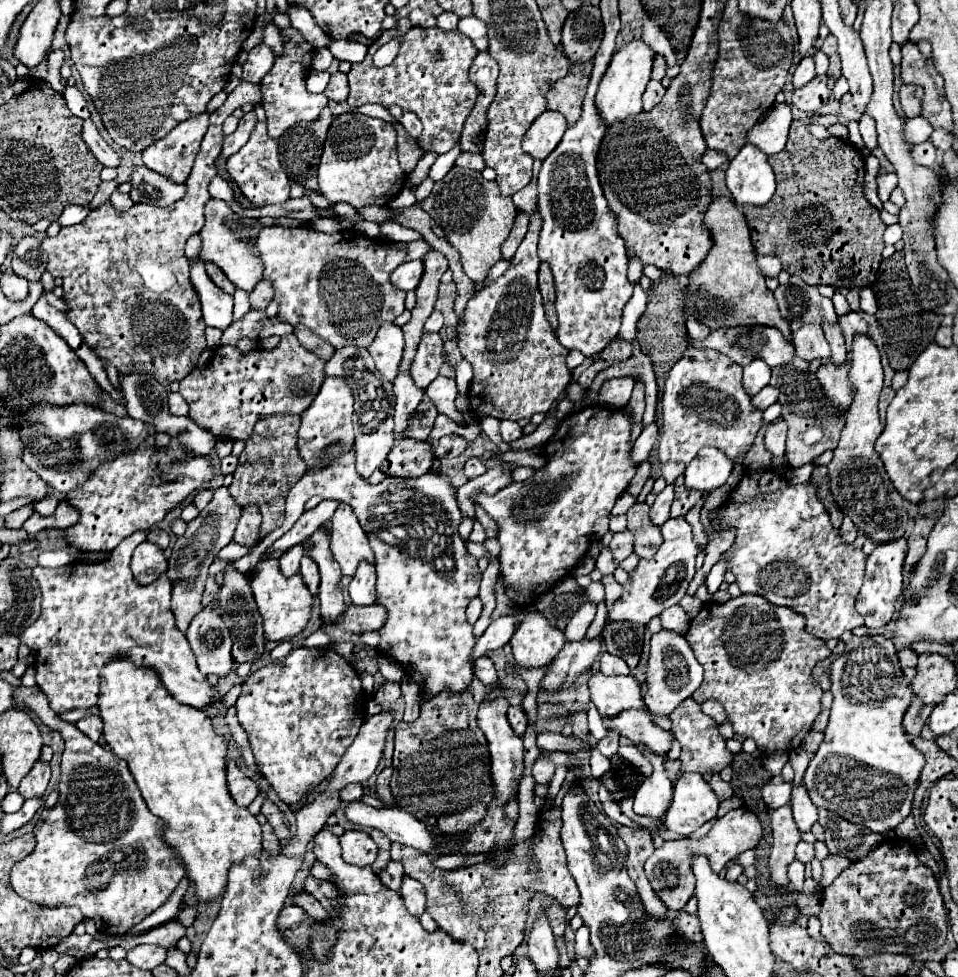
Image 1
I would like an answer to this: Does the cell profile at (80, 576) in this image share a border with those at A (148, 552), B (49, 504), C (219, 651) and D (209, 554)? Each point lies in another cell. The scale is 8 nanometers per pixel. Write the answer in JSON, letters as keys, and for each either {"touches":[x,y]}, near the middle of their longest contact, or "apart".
{"A":{"touches":[131,568]},"B":"apart","C":{"touches":[194,656]},"D":{"touches":[170,605]}}

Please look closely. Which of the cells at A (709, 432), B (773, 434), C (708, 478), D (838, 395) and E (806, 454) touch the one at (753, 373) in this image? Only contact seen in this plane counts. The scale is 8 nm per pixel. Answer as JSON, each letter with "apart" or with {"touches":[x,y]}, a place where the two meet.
{"A":{"touches":[743,386]},"B":"apart","C":"apart","D":"apart","E":{"touches":[770,375]}}

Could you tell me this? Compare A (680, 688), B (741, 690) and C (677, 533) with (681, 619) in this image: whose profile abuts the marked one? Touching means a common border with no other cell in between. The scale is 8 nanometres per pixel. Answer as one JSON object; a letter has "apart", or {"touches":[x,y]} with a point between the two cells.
{"A":{"touches":[674,631]},"B":{"touches":[688,627]},"C":{"touches":[668,607]}}

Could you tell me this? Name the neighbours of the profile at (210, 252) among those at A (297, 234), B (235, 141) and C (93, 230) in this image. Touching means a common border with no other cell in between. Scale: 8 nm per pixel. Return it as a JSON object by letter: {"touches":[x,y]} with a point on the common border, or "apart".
{"A":{"touches":[259,253]},"B":"apart","C":{"touches":[203,215]}}

